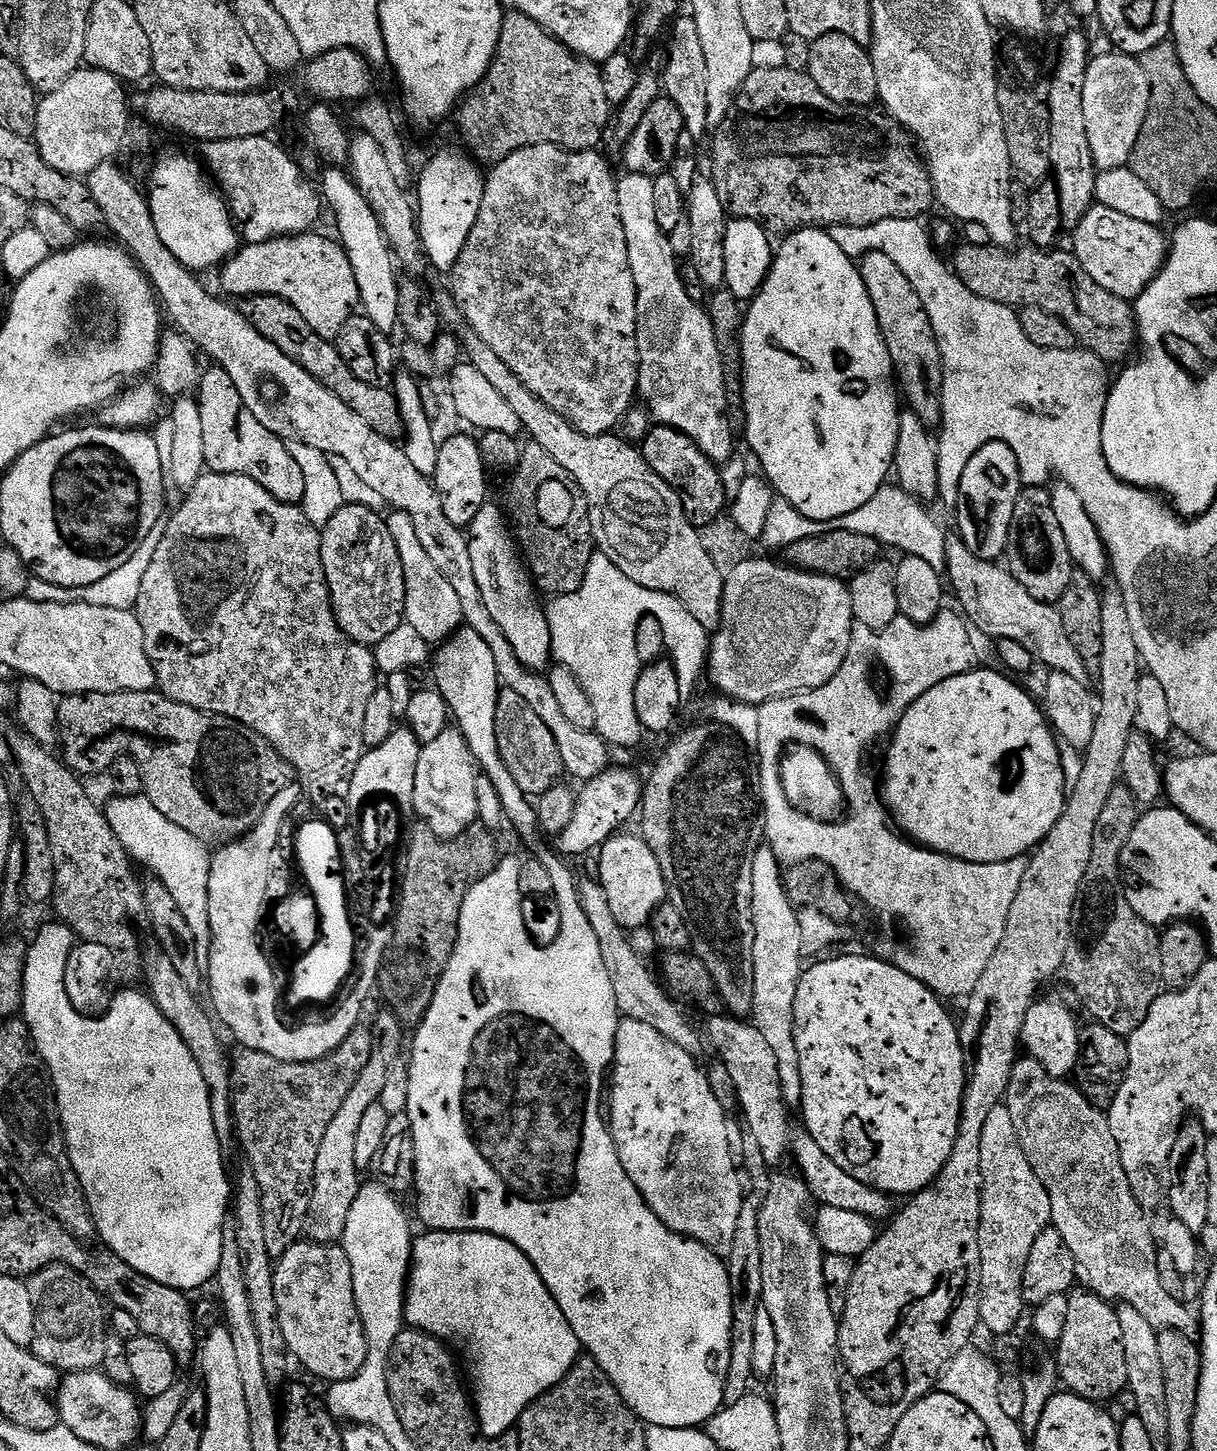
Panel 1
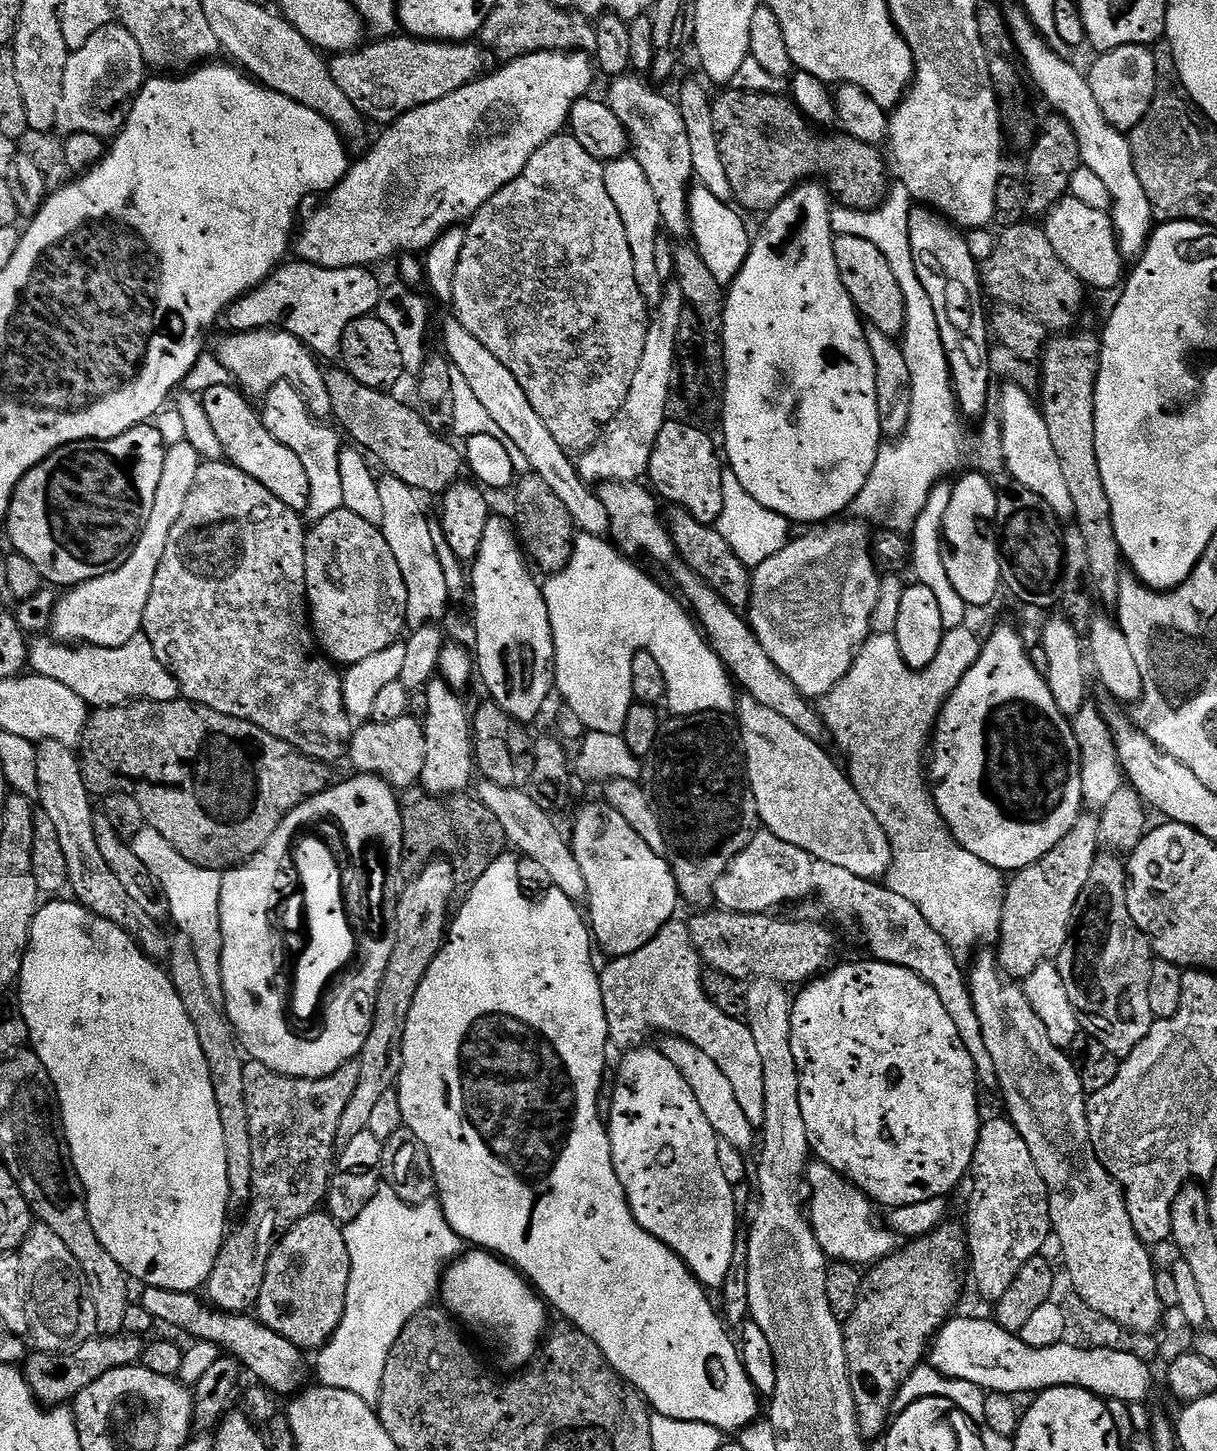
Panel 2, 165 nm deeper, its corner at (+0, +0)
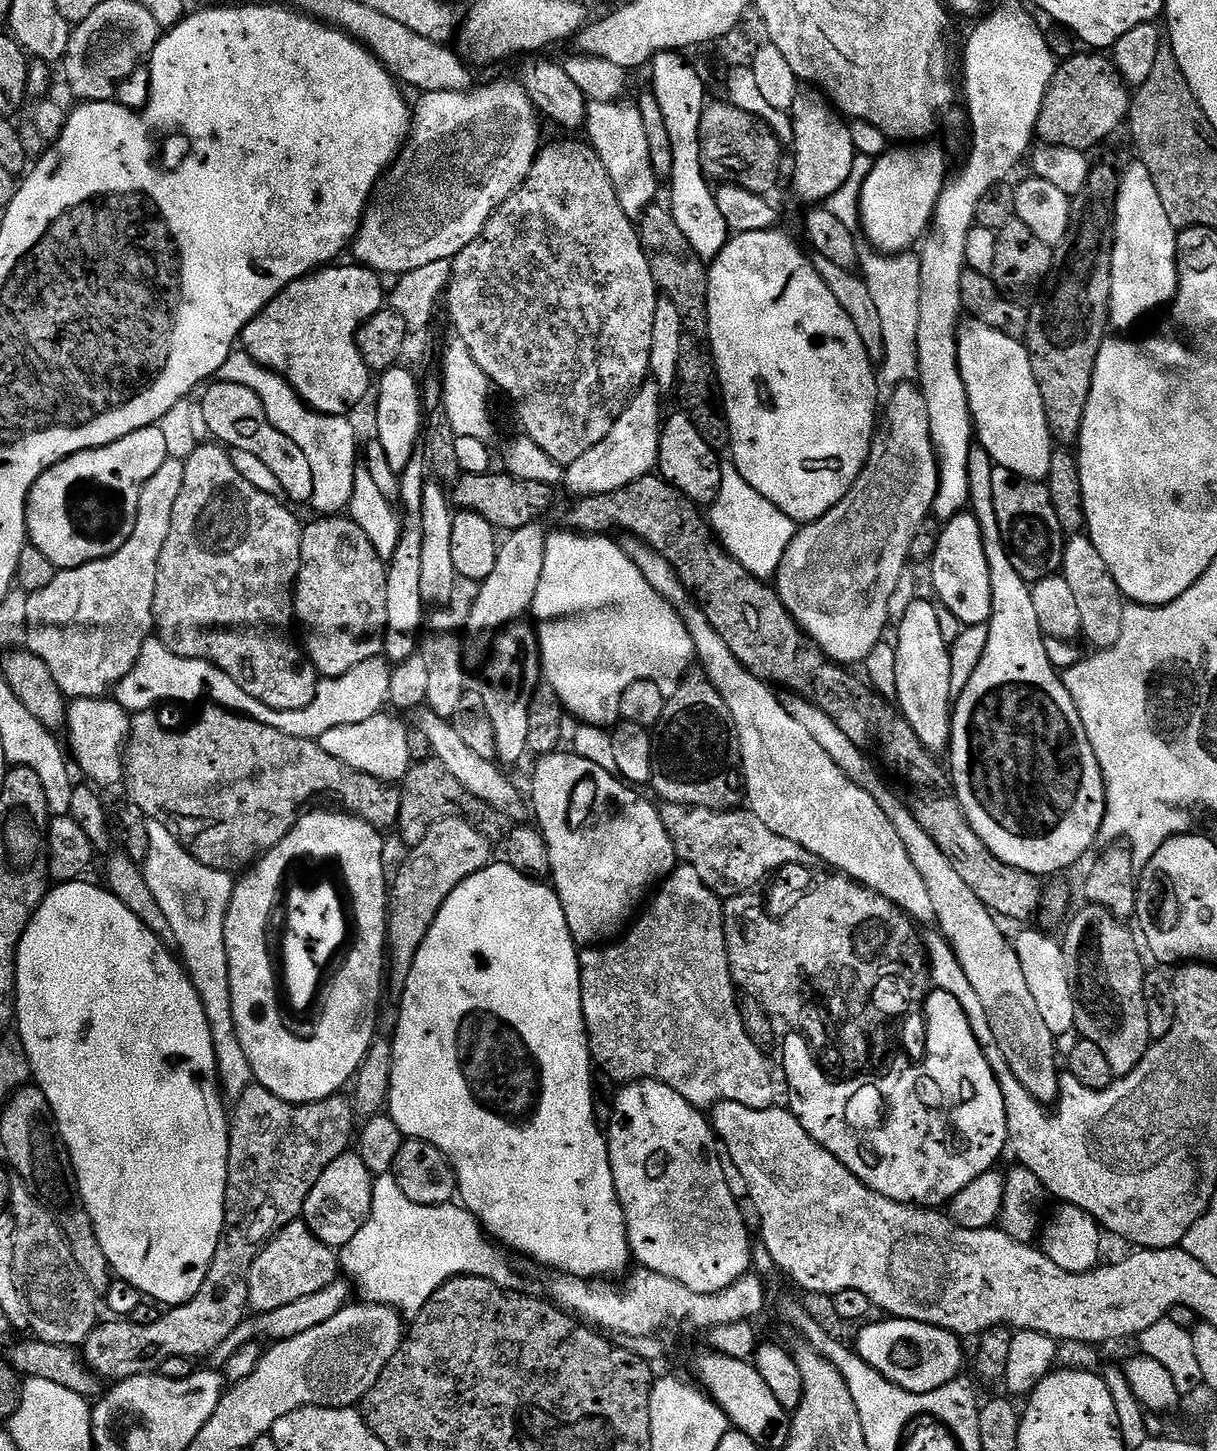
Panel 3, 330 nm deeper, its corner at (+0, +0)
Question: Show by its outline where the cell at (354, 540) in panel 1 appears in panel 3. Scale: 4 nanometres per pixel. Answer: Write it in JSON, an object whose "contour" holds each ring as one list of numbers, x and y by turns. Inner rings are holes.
{"contour":[[340,518,337,524,312,524,303,529,300,533,300,573,296,576,294,585,294,620,300,624,300,632,304,635,302,639,302,647,308,657,308,660,315,666,317,673,321,677,331,678,333,676,341,676,350,670,354,670,354,666,362,666,362,662,366,662,370,658,381,655,384,651,384,628,387,626,387,574,386,561,377,554,374,546,370,546,370,540,366,538,366,534,362,534,362,530,351,518]]}

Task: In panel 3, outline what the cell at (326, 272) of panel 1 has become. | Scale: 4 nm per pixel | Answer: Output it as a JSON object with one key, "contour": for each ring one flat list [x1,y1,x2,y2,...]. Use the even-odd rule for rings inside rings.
{"contour":[[348,262,345,268,336,268,340,266,325,266,307,276,303,276,301,280,295,280,292,284,287,284,270,303,255,316,250,323,244,327,244,333,241,334,239,343,242,345,243,351,248,353,248,357,255,364,260,364,261,367,267,368,268,371,276,373,281,379,292,387,297,396,312,409,313,412,320,412,323,416,348,416,352,411,359,406,364,400,364,395,368,392,368,379,370,373,366,362,362,358,360,348,356,344,356,336,360,333,364,323,370,318,374,318,374,314,378,314,386,304,386,295,382,290,380,277,370,268,365,268,356,262]]}

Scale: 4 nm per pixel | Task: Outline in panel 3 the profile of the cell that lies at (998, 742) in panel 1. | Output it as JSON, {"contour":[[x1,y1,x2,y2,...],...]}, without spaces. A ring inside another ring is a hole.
{"contour":[[973,446,970,450,970,494,968,495,968,503,970,505,970,515,978,522,978,526,982,532,982,546,986,550,986,562,990,566,990,590,992,591,992,618,988,621,988,637,986,638,986,646,984,647,984,653,982,654,982,662,978,662,978,670,974,670,973,676,970,678,970,683,967,684,966,690,962,690,960,696,955,697,954,707,952,710,952,743,950,745,950,757,952,756,952,768,950,764,950,775,952,778,952,787,956,789,956,797,958,802,962,806,962,810,966,814,966,818,970,822,970,826,974,830,974,834,978,834,978,838,982,838,982,842,986,844,988,849,994,855,1006,862,1006,866,1014,866,1018,870,1023,872,1029,872,1035,876,1041,878,1047,878,1052,876,1055,872,1064,872,1067,868,1072,868,1084,855,1087,854,1091,848,1094,848,1096,844,1096,835,1098,830,1102,826,1104,821,1104,815,1106,814,1106,790,1104,789,1104,779,1102,778,1102,770,1098,766,1098,758,1094,758,1094,746,1090,746,1090,738,1086,738,1086,730,1082,726,1082,718,1078,718,1078,710,1074,706,1074,698,1070,698,1070,690,1066,690,1061,673,1058,669,1051,664,1050,658,1047,657,1047,643,1042,626,1038,626,1038,613,1034,610,1034,598,1032,597,1032,589,1027,582,1022,578,1022,574,1018,574,1018,570,1014,570,1014,565,1010,563,1010,554,1006,554,1006,546,1004,545,1004,539,1002,538,1002,530,998,526,998,514,994,510,994,474,992,473,994,465,992,459,986,454,984,448,979,446]]}

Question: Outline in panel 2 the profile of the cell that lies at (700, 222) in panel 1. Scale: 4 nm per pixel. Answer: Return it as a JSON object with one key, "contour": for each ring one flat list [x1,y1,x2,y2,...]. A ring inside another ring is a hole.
{"contour":[[636,74,617,76,611,81,608,88,606,103,608,109,622,122,628,132,628,139,634,145,634,159,638,166,642,166,650,186,654,189,654,198,658,198,661,225,666,229,667,235,672,238,687,237,692,231,692,220,688,217,688,194,694,184,692,175,692,159,690,158,690,134,686,134,686,122,682,122,680,105,675,99,663,96,651,88,651,83,643,84,641,77]]}

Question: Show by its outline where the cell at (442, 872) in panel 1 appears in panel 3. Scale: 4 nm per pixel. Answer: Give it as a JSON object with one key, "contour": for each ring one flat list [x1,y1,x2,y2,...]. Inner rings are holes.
{"contour":[[428,758,421,762,413,763,404,776,398,788,400,794,400,822,398,833,408,846,415,846,422,842,422,838,439,820,445,820,451,816,458,816,475,826,483,836,496,838,501,835,500,824,495,820,489,807,478,797,472,796,465,790,457,779,446,770,442,762,435,758]]}

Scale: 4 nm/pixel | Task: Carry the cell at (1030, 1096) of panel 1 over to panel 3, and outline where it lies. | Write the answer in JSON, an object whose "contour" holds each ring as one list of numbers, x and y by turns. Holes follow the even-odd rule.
{"contour":[[788,694,782,700,786,714,794,718,814,737,814,742,830,754,834,766,846,774,862,790,866,790,878,802,882,814,890,818,898,838,902,840,902,846,906,846,906,854,910,854,910,862,914,862,918,874,922,874,922,882,926,882,926,890,930,892,930,902,934,902,934,914,938,931,954,950,957,962,966,972,966,978,970,980,970,986,978,994,979,1001,982,1002,983,1009,986,1010,986,1022,990,1022,990,1031,994,1034,995,1041,998,1042,998,1050,1002,1050,1002,1058,1006,1066,1022,1082,1022,1086,1027,1092,1040,1101,1041,1104,1048,1106,1053,1103,1060,1095,1061,1073,1056,1072,1056,1044,1057,1037,1050,1034,1046,1022,1042,1022,1042,1014,1038,1014,1038,1005,1034,1002,1034,997,1030,995,1030,990,1026,986,1026,977,1022,974,1022,962,1018,962,1018,954,1015,947,1004,937,1004,932,999,928,997,917,962,882,958,870,954,870,950,858,938,850,934,838,922,830,918,818,913,814,911,807,907,803,903,804,874,772,864,755,865,749,859,748,842,730,838,730,838,722,830,718,818,706,814,706,809,700,804,700,801,696]]}

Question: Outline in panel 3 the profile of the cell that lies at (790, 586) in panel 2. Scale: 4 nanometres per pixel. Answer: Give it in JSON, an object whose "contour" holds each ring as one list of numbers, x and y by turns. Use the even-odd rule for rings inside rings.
{"contour":[[905,382,893,387,891,392,892,397,889,398,888,405,885,408,883,405,883,416,876,429,868,461,864,463,864,470,854,482,854,486,848,492,848,496,842,498,842,502,838,502,838,506,831,508,825,516,818,518,812,524,803,525,797,531,795,538,790,542,790,546,782,558,780,569,777,570,774,577,774,587,777,594,780,595,782,606,791,614,801,632,820,648,820,651,824,653,828,660,837,666,863,665,867,661,868,655,874,650,874,646,878,646,885,639,884,627,889,627,890,624,888,611,890,610,890,597,894,594,894,586,898,586,898,578,902,578,902,574,909,567,912,543,921,528,929,523,932,516,934,498,938,494,940,467,936,462,936,451,930,438,930,418,926,414,924,396,920,393,919,387,912,382]]}

